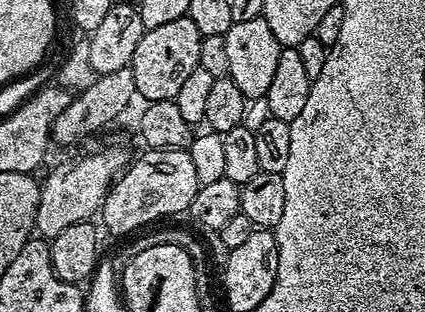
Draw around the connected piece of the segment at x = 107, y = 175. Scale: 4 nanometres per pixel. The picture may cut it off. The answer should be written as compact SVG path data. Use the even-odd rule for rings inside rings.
M101 149L81 161L69 161L53 168L40 184L35 228L38 234L55 239L62 229L88 221L100 207L116 177L120 174L125 155L119 149Z

